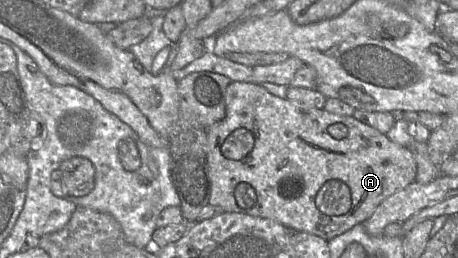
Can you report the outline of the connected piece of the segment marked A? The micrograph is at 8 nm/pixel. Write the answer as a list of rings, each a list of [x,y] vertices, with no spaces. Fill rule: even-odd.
[[[230,82],[225,92],[225,117],[210,126],[206,134],[211,182],[209,205],[220,207],[224,213],[241,213],[270,219],[290,229],[306,232],[326,241],[343,234],[357,224],[363,224],[385,199],[414,182],[417,172],[415,159],[407,147],[392,142],[385,134],[353,116],[337,115],[324,109],[309,107],[298,101],[279,98],[259,84],[251,82]]]

